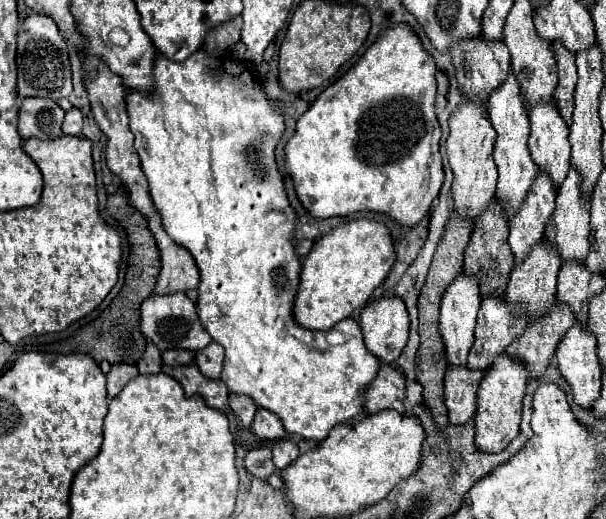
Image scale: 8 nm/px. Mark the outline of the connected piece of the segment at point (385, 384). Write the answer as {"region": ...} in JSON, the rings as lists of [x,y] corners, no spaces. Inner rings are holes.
{"region":[[[385,364],[381,366],[377,378],[371,382],[365,394],[365,408],[375,414],[381,410],[397,410],[403,414],[403,398],[405,398],[405,376],[397,368]]]}

